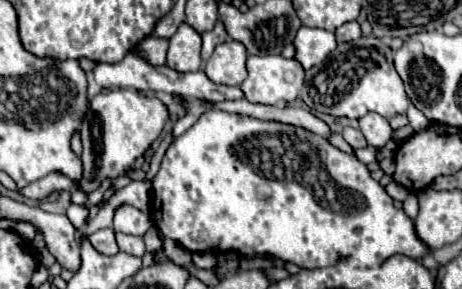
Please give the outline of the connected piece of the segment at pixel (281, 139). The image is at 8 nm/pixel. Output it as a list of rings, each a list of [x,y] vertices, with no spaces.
[[[207,110],[183,136],[175,138],[175,142],[169,146],[159,172],[153,178],[153,204],[151,204],[151,220],[163,234],[163,238],[171,238],[179,242],[183,248],[189,252],[225,252],[225,250],[235,250],[239,254],[251,256],[251,254],[261,254],[261,256],[273,256],[283,262],[293,262],[301,268],[325,268],[329,264],[337,264],[349,256],[355,254],[359,248],[359,264],[361,268],[377,268],[381,266],[389,256],[395,254],[405,254],[409,258],[421,258],[429,250],[427,246],[417,238],[415,228],[411,218],[407,218],[405,212],[397,210],[393,204],[393,198],[387,194],[387,190],[373,180],[369,168],[357,160],[351,154],[341,152],[339,148],[331,146],[329,140],[297,126],[281,124],[281,122],[263,122],[257,118],[241,116],[241,114],[229,114],[223,110]]]

